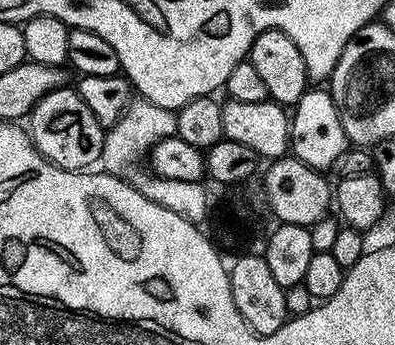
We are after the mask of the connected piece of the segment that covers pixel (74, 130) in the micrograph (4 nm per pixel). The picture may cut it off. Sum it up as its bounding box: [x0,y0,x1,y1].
[28,86,104,172]

